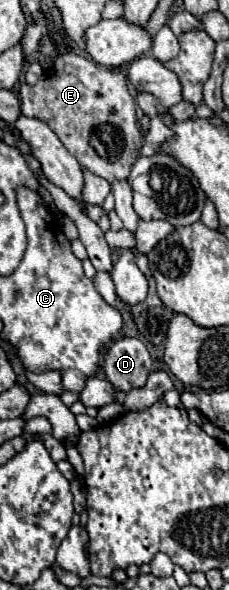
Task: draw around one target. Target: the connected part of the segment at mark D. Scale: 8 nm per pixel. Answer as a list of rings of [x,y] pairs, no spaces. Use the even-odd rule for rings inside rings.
[[[125,336],[125,338],[111,342],[111,346],[107,348],[107,352],[101,358],[101,370],[105,374],[105,380],[111,382],[111,386],[115,390],[129,392],[133,388],[141,388],[147,382],[147,376],[153,372],[153,360],[151,360],[151,354],[141,340]]]

